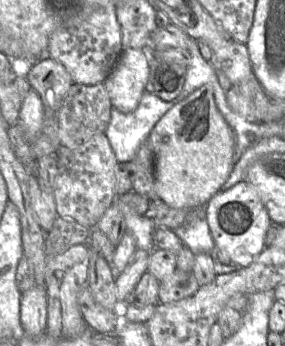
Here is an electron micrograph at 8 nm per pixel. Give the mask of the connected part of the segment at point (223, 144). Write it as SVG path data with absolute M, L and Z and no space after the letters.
M204 85L170 109L148 135L155 154L155 191L171 208L193 208L220 192L233 167L236 140L218 109L212 86Z

